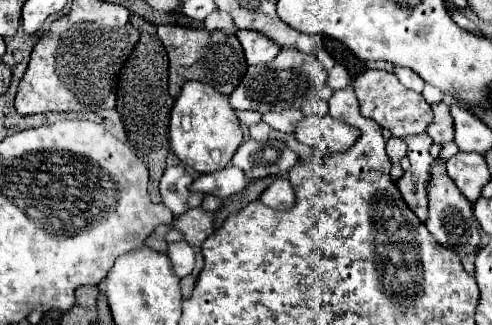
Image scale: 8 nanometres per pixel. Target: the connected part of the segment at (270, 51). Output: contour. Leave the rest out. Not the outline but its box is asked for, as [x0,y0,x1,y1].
[236,31,280,65]

